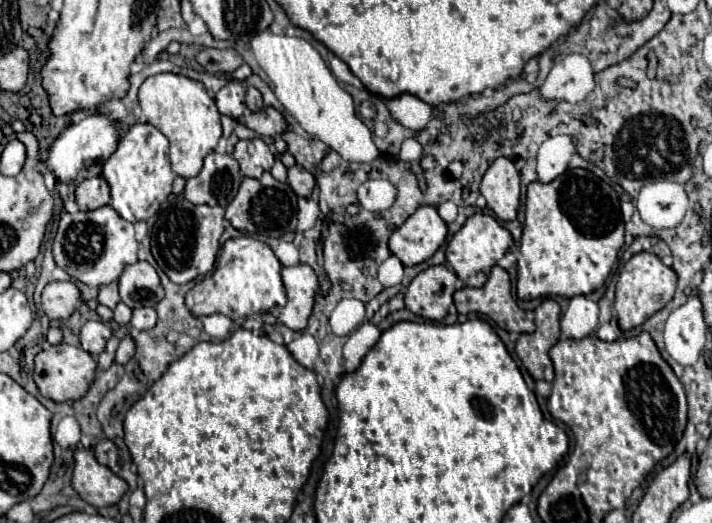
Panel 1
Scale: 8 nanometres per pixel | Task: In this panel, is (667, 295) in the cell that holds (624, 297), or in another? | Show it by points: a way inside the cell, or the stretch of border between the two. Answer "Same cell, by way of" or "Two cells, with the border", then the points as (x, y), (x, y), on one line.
Same cell, by way of (620, 294), (636, 286), (662, 285)

